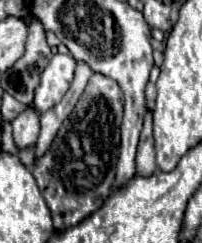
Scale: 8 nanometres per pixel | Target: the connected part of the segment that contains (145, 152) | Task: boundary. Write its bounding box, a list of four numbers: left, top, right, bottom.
[137,110,157,176]

